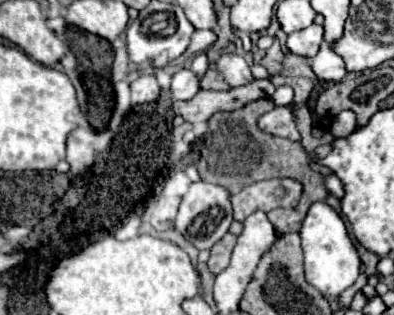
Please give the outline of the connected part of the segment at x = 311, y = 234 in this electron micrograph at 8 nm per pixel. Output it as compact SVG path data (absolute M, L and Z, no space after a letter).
M316 202L310 206L304 222L302 222L302 248L304 248L304 270L306 280L320 290L326 298L338 296L342 290L350 288L360 274L360 258L356 246L352 244L348 230L342 218L324 202Z

